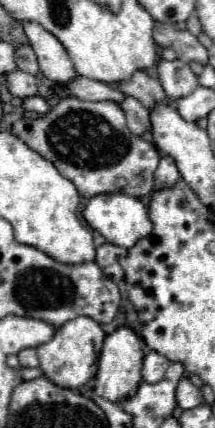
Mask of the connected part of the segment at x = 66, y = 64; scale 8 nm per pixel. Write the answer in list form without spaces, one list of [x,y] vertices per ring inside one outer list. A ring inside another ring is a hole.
[[[23,22],[23,28],[29,38],[29,44],[37,54],[41,72],[51,82],[67,82],[77,76],[63,44],[51,32],[43,30],[43,26],[39,26],[37,22]]]

